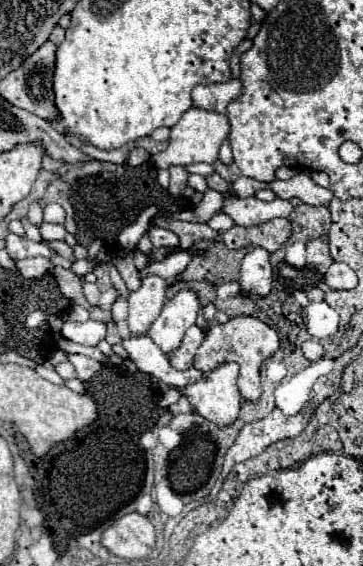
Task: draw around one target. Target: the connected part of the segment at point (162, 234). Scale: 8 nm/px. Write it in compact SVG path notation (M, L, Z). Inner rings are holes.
M152 227L150 229L150 241L154 247L178 247L178 235L164 229L164 227Z

